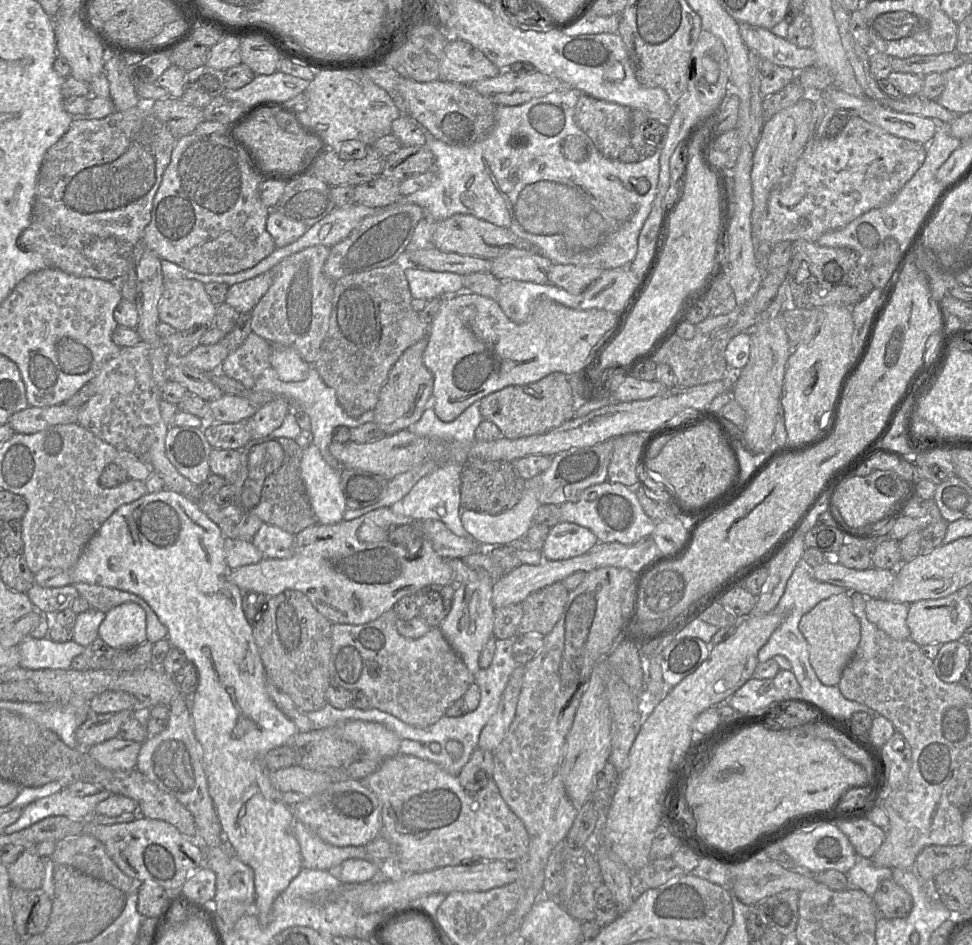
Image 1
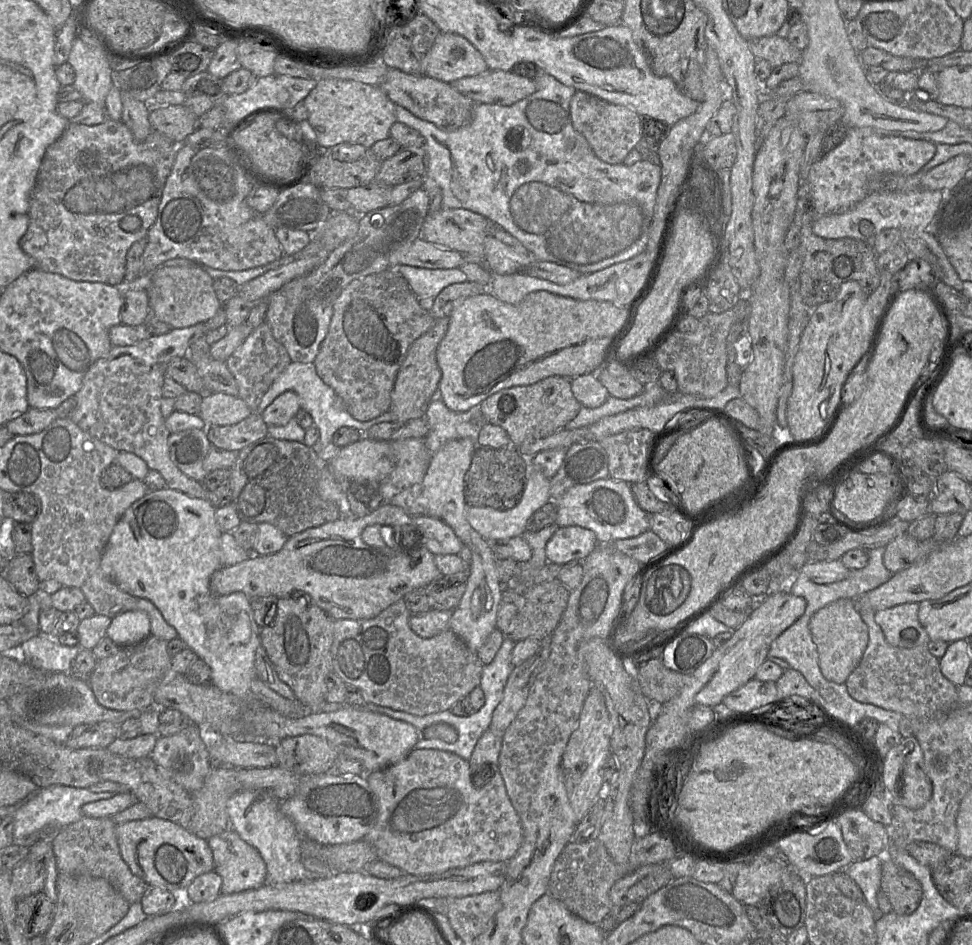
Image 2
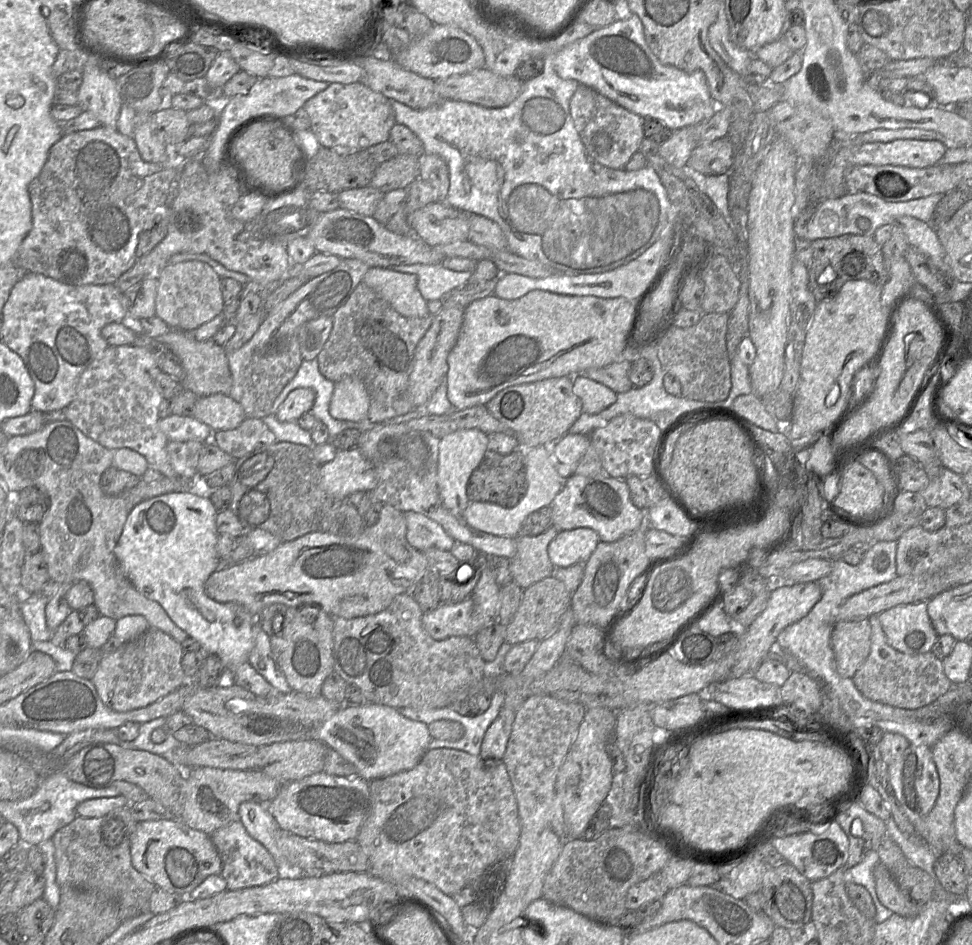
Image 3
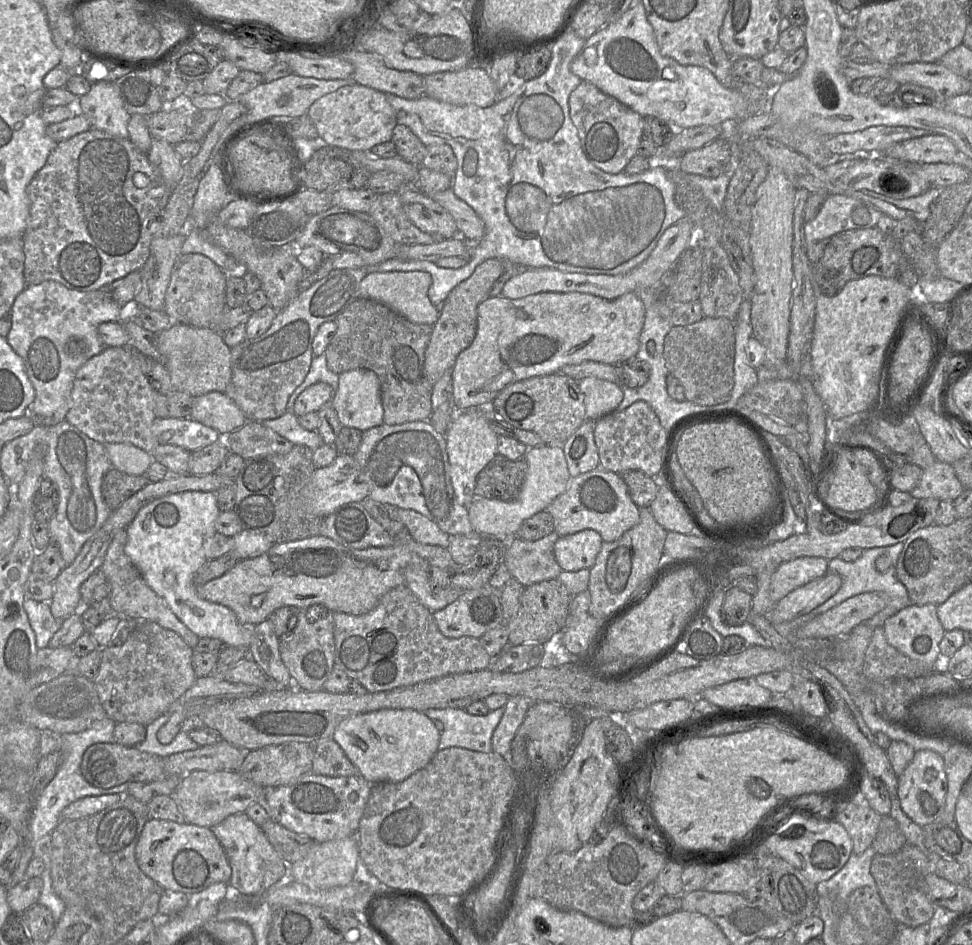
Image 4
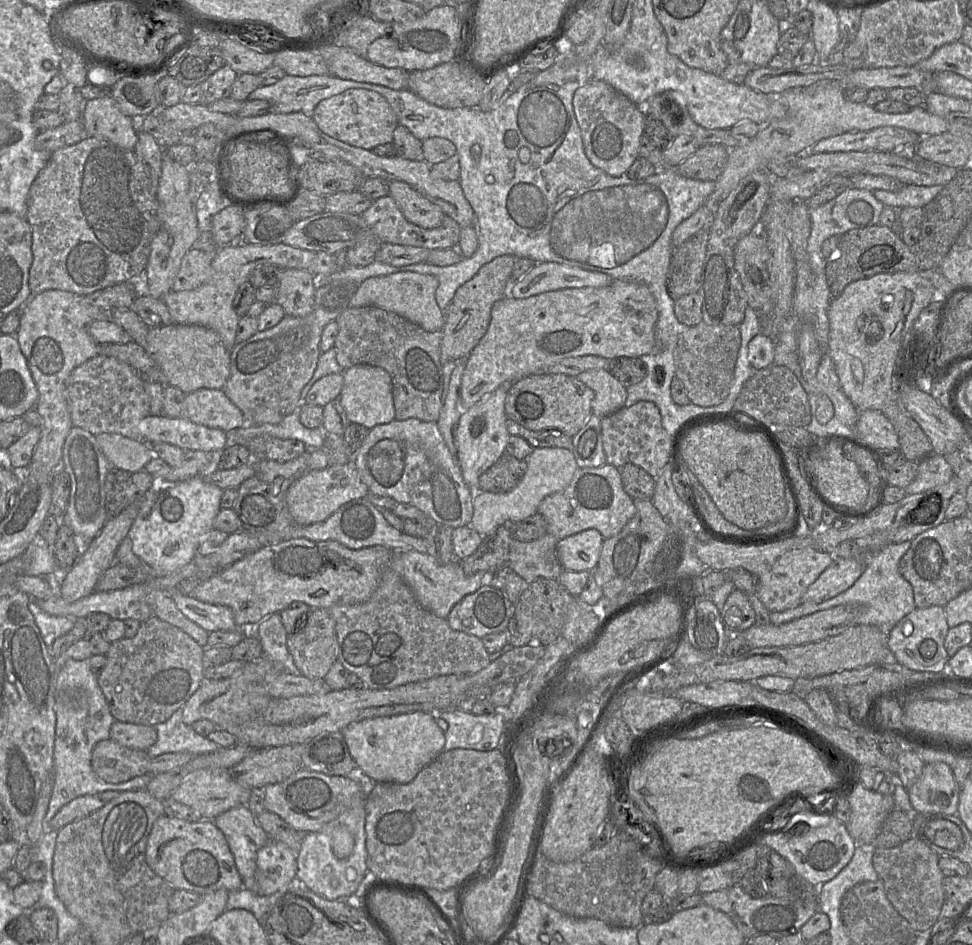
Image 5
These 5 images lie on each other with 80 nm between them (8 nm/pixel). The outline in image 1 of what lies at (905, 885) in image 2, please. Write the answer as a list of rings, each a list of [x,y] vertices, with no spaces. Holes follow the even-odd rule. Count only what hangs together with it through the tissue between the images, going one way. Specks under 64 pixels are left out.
[[[892,879],[883,880],[872,899],[878,909],[878,917],[903,918],[913,907],[911,895]]]

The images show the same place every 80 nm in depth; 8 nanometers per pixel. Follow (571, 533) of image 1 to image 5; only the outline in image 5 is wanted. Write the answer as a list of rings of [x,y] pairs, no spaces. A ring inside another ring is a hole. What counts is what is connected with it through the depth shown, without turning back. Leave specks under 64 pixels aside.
[[[586,529],[557,541],[556,555],[564,570],[592,572],[597,566],[604,541],[596,529]]]

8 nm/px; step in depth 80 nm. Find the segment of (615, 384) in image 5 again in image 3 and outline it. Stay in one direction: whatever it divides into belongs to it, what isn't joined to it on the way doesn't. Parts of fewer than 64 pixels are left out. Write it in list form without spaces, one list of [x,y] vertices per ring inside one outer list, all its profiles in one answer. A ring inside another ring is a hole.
[[[574,376],[573,392],[582,402],[582,412],[597,414],[617,400],[613,390],[585,376]]]

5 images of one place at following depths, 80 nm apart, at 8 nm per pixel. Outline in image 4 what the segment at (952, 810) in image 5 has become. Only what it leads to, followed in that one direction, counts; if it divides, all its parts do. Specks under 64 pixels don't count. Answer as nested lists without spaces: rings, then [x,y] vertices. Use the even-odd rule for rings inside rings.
[[[919,750],[898,777],[898,797],[904,813],[917,825],[924,827],[944,812],[947,794],[947,777],[942,755],[932,750]]]

